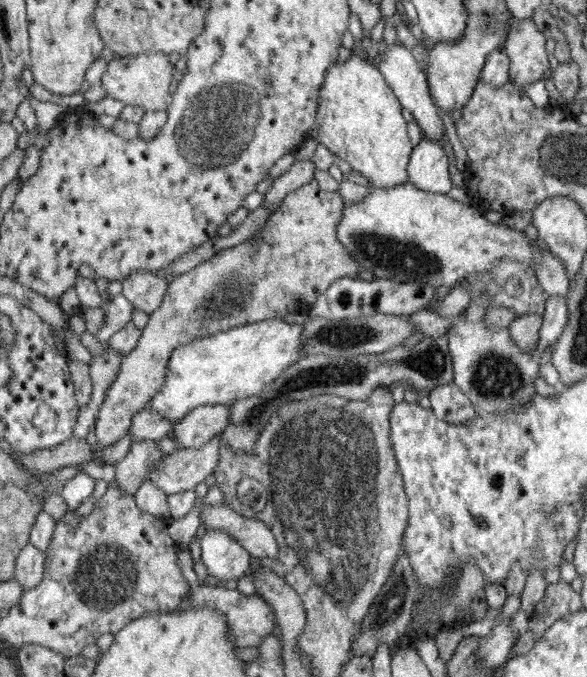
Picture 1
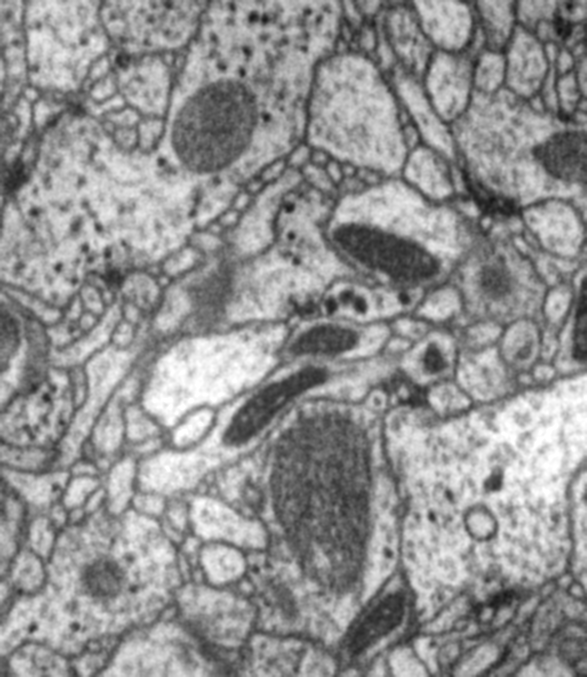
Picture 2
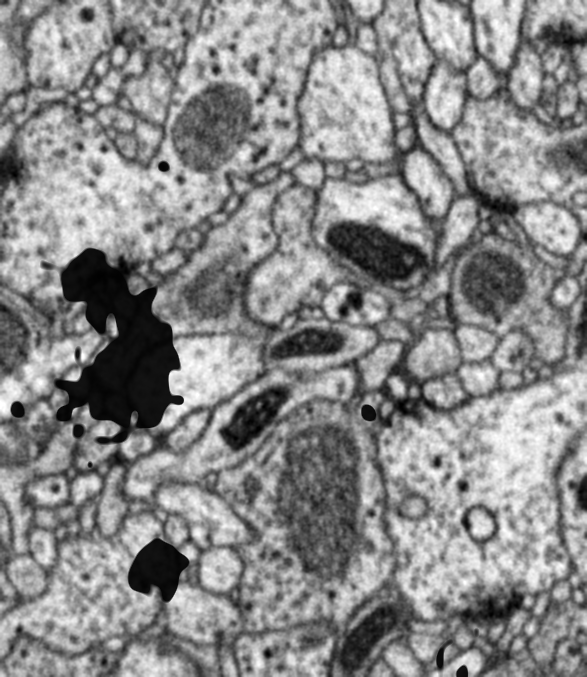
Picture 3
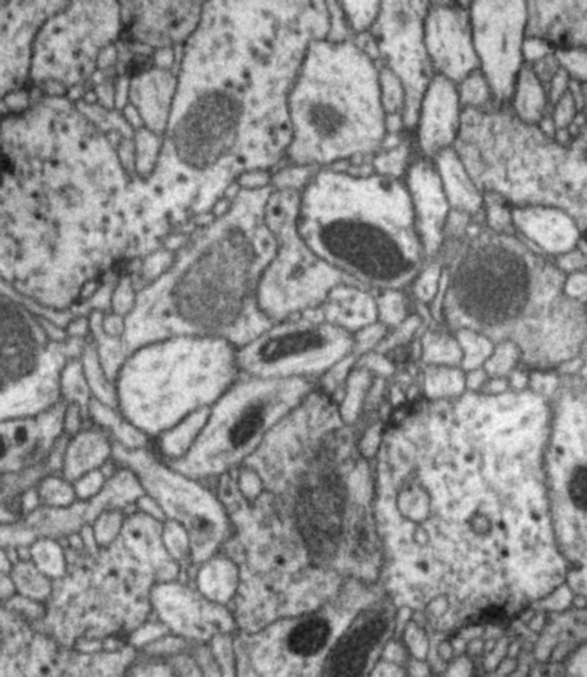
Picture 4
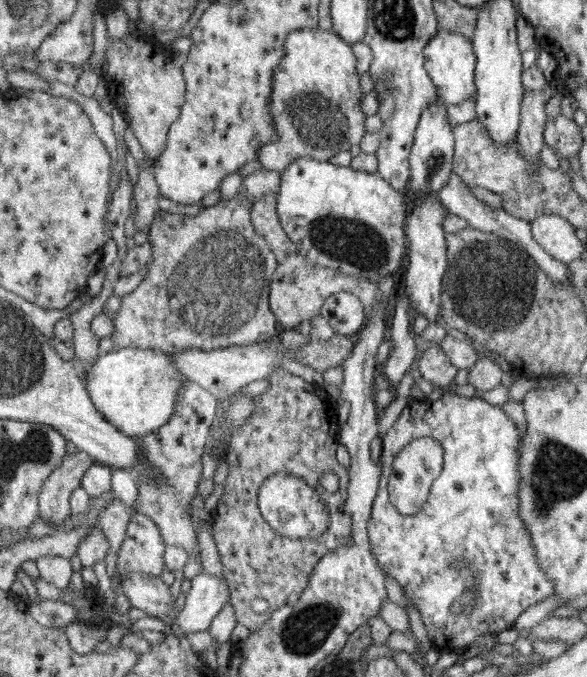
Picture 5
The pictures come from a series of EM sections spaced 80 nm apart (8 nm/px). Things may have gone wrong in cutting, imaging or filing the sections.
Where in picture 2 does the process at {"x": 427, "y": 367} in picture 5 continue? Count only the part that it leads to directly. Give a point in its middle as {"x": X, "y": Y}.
{"x": 446, "y": 399}

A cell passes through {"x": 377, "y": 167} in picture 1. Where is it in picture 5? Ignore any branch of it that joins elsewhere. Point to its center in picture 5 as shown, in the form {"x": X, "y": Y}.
{"x": 318, "y": 98}

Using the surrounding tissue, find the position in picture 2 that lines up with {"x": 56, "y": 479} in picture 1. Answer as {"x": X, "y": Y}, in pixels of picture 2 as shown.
{"x": 56, "y": 479}

